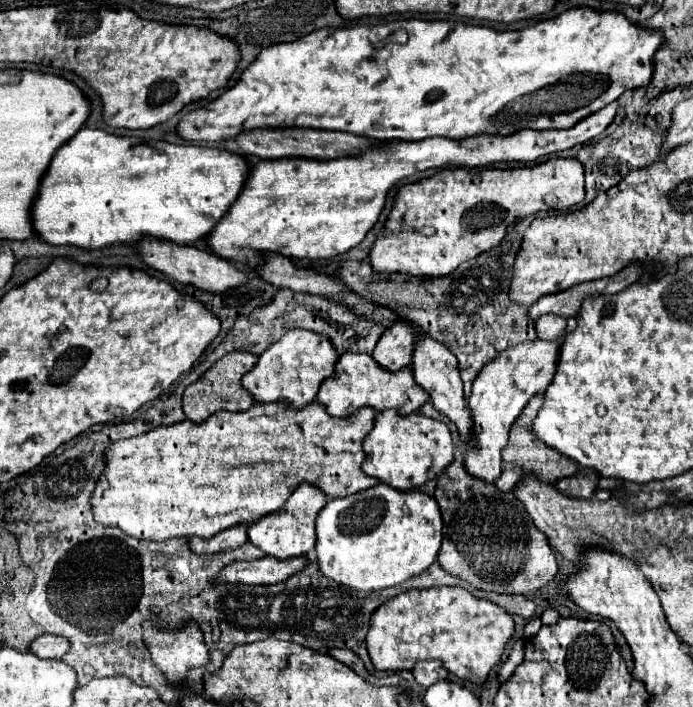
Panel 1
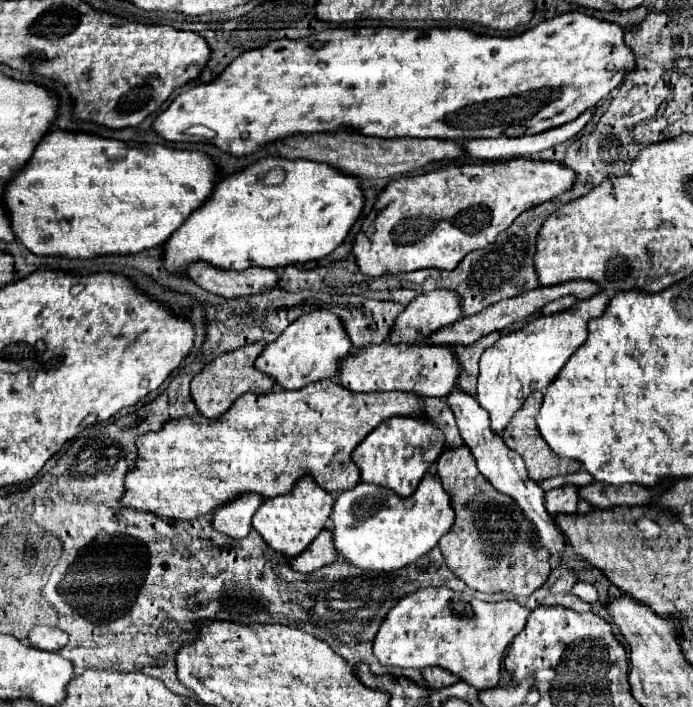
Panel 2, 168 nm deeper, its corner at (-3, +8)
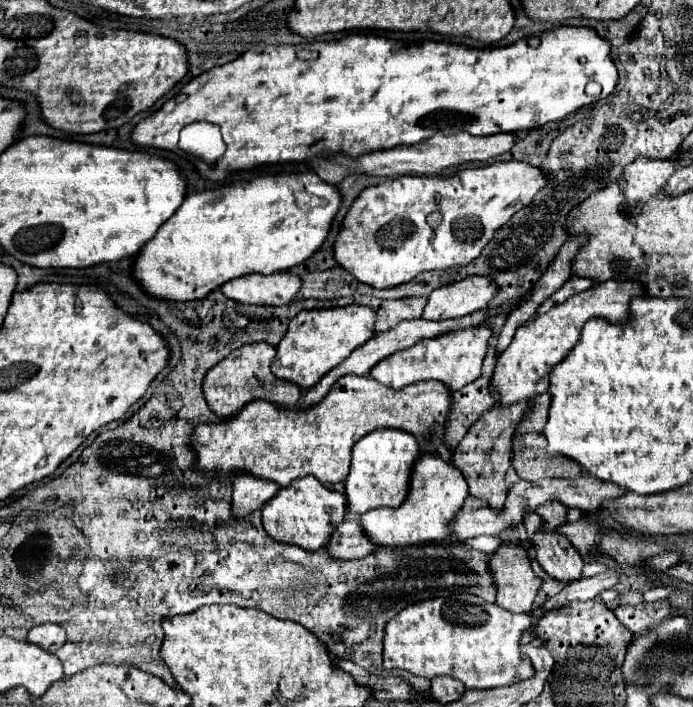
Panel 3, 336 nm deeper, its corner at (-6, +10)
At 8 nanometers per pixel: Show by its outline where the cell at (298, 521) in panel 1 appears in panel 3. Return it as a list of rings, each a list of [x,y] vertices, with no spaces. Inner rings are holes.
[[[313,476],[293,480],[287,488],[281,488],[263,506],[263,526],[271,538],[285,544],[295,544],[305,550],[319,550],[331,538],[331,532],[343,522],[347,512],[347,500],[333,488],[327,488]]]

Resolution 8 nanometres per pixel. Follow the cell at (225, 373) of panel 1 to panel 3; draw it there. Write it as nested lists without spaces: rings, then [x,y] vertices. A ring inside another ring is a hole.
[[[249,344],[235,352],[231,352],[227,358],[223,358],[219,364],[215,364],[203,380],[203,394],[209,404],[209,408],[219,418],[231,418],[235,416],[245,404],[253,400],[267,400],[275,404],[277,408],[295,408],[301,398],[301,388],[297,384],[291,384],[287,380],[279,380],[271,372],[271,362],[275,358],[275,346],[269,344]]]

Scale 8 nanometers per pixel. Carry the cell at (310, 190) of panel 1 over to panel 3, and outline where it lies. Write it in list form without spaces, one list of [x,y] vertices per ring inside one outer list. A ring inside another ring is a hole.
[[[277,174],[277,176],[259,176],[253,182],[235,182],[231,186],[221,186],[215,190],[187,194],[183,208],[159,226],[155,240],[139,252],[131,268],[131,278],[141,286],[145,294],[155,300],[167,302],[193,302],[207,298],[213,290],[221,288],[225,282],[245,276],[245,274],[275,274],[285,272],[301,262],[305,262],[327,238],[331,220],[339,210],[341,196],[339,192],[325,184],[317,174]],[[299,194],[313,194],[321,198],[321,204],[315,208],[299,208]]]

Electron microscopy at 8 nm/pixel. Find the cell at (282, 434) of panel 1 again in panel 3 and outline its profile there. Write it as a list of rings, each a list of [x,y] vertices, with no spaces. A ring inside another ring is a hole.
[[[347,374],[337,380],[337,384],[331,388],[331,392],[325,396],[325,400],[311,410],[279,410],[277,406],[255,400],[249,402],[237,416],[227,420],[225,424],[199,424],[193,432],[193,448],[197,452],[197,464],[195,468],[213,472],[213,474],[229,474],[229,472],[249,472],[257,478],[273,480],[281,486],[291,484],[295,478],[303,476],[315,476],[323,484],[335,484],[343,482],[349,464],[351,464],[351,448],[357,440],[361,440],[365,434],[379,430],[379,428],[397,428],[403,432],[409,432],[419,442],[419,448],[423,454],[433,454],[443,444],[445,424],[447,416],[451,412],[451,392],[443,388],[443,384],[435,384],[435,380],[411,384],[407,388],[395,390],[387,388],[385,384],[379,384],[377,380],[371,380],[371,376],[355,376]]]

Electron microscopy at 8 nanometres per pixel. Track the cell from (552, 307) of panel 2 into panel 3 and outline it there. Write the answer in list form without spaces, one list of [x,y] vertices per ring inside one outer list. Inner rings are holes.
[[[571,276],[571,278],[567,280],[567,284],[563,284],[563,288],[559,288],[559,292],[555,292],[551,298],[553,298],[555,302],[565,302],[565,300],[571,298],[573,294],[585,292],[585,290],[591,288],[591,286],[593,286],[591,280],[581,278],[581,276]]]

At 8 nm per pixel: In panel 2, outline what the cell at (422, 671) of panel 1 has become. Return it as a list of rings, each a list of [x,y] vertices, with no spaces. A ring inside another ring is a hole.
[[[440,668],[422,670],[422,676],[430,688],[444,688],[444,686],[450,686],[450,684],[460,680],[460,678],[456,678],[456,674],[448,672],[448,670],[440,670]]]

